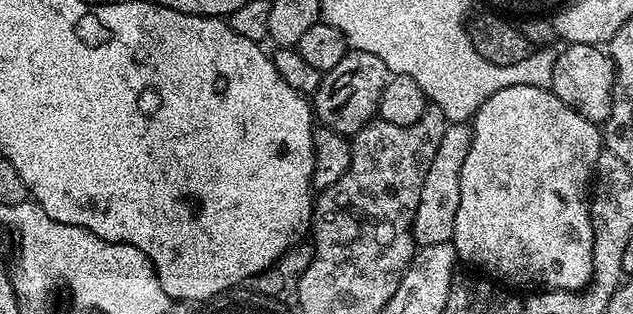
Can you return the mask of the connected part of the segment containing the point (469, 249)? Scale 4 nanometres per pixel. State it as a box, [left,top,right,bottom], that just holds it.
[451,85,603,290]

